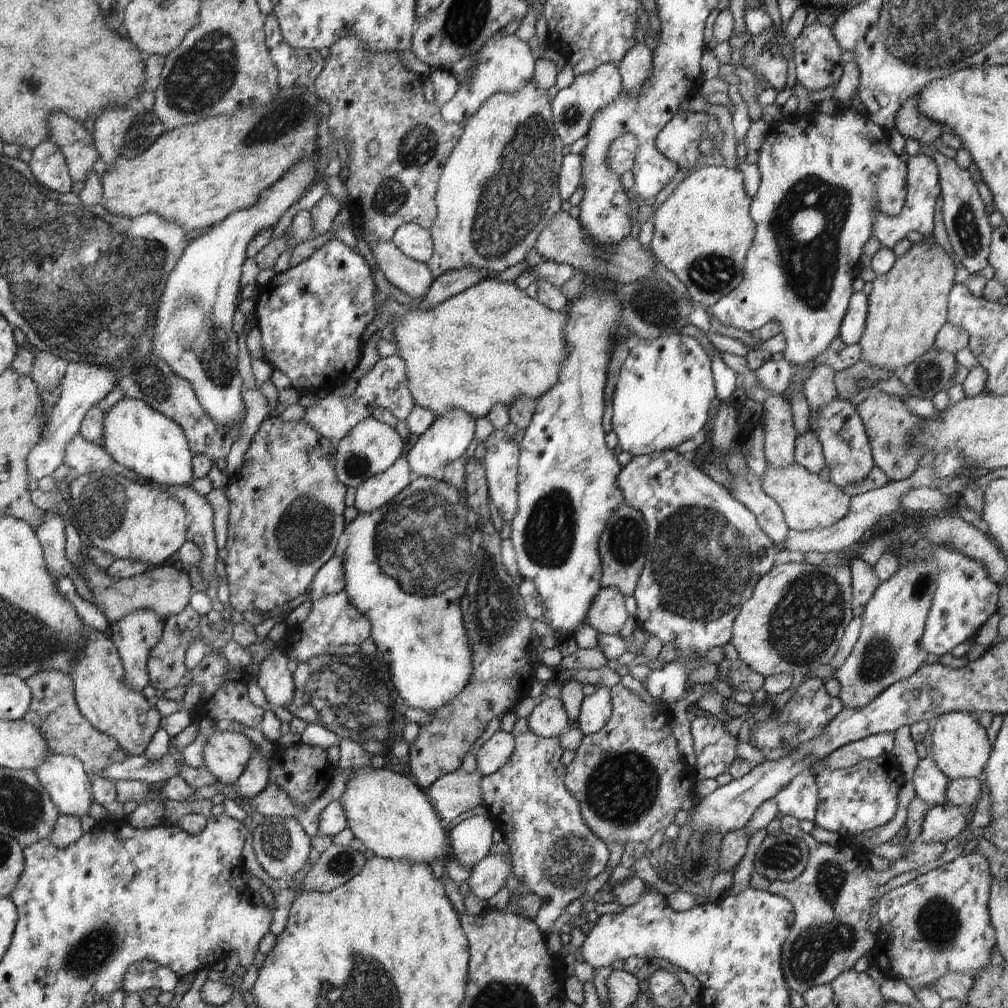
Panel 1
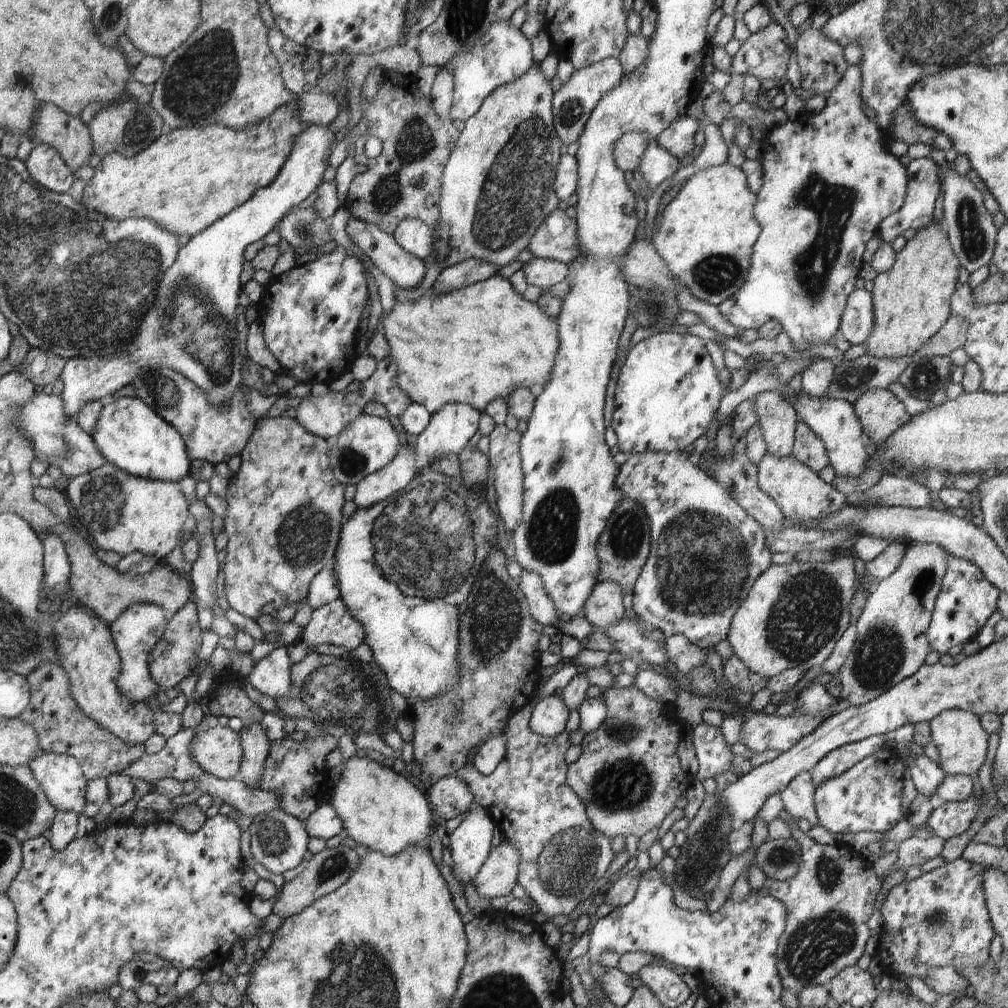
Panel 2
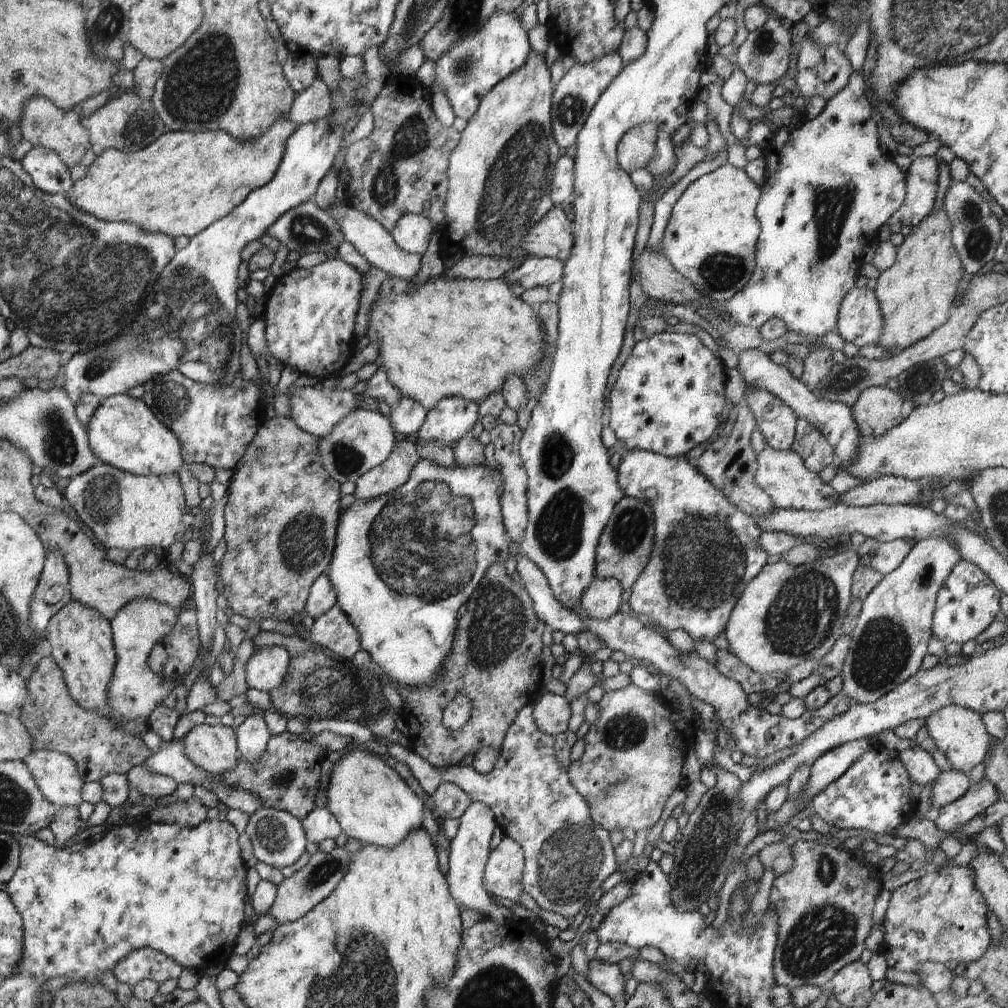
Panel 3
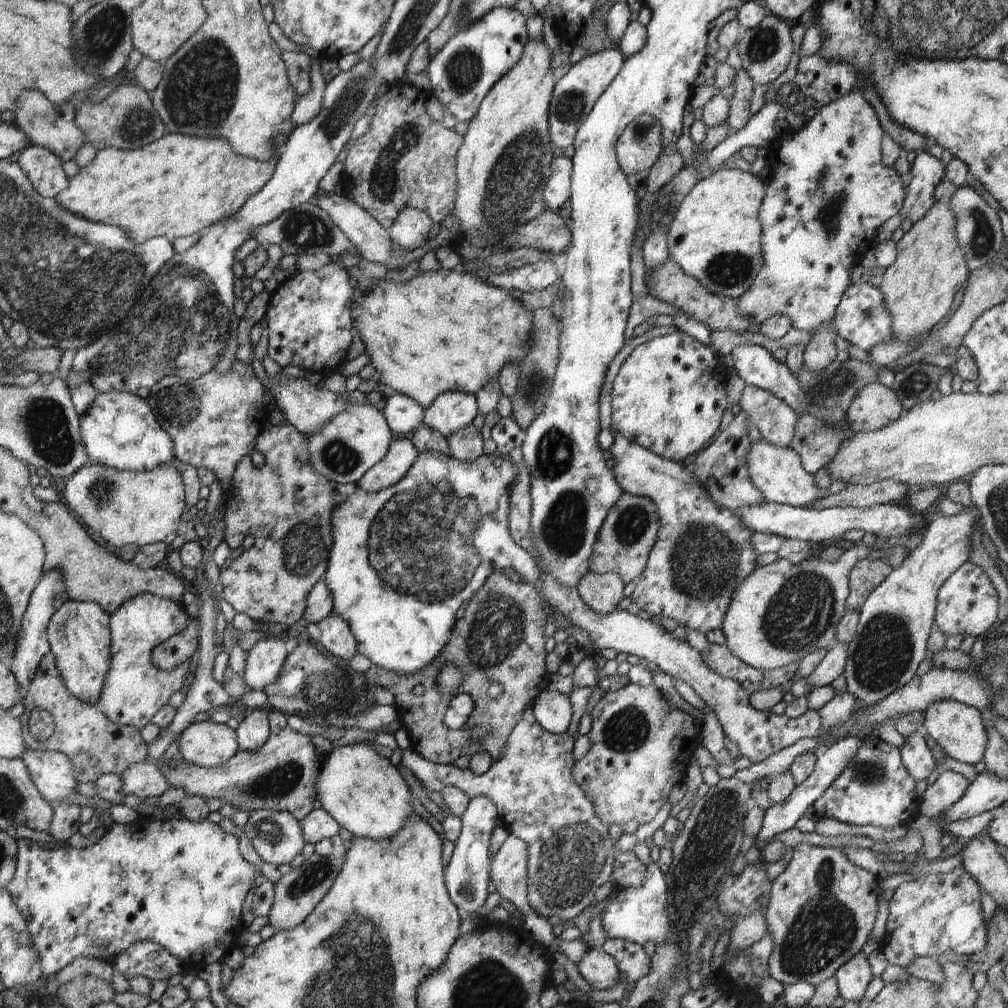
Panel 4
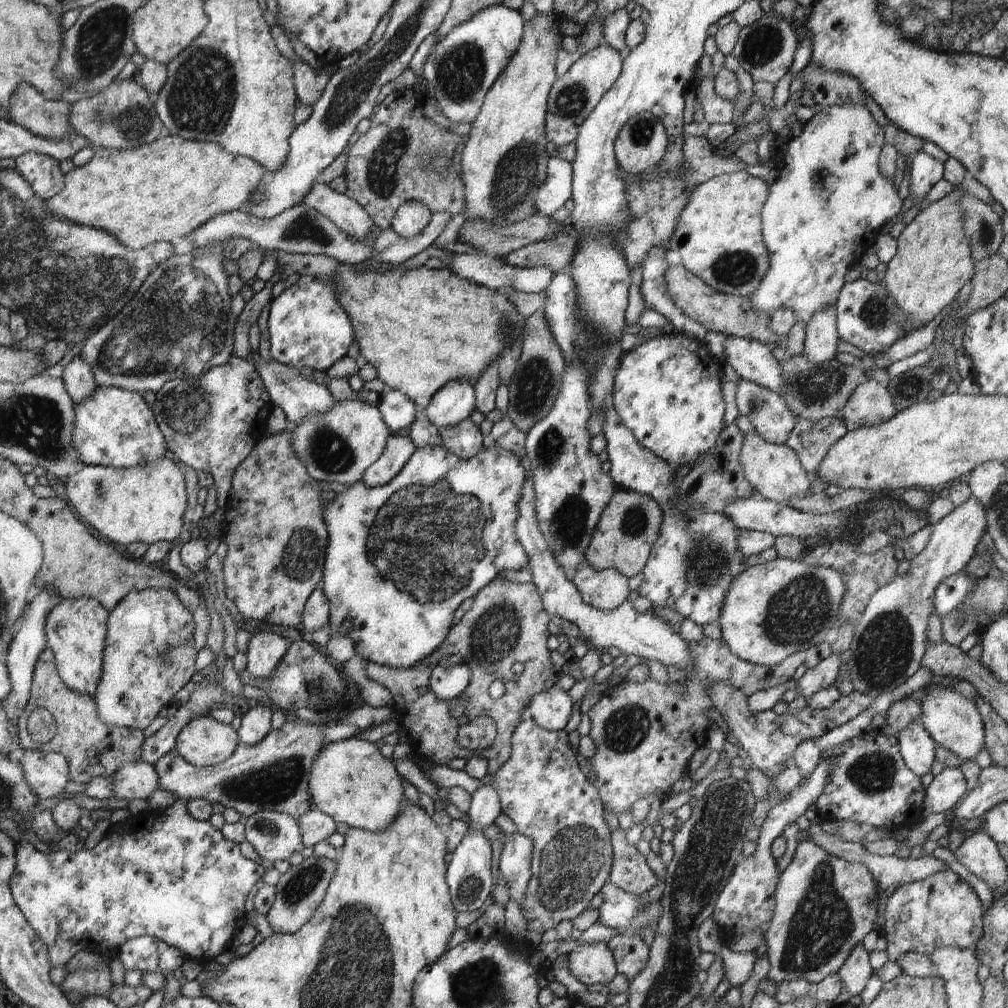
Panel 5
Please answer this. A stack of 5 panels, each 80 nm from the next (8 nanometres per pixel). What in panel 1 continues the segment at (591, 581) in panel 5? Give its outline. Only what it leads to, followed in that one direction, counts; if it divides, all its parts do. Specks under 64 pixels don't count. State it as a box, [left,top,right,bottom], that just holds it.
[585,587,629,635]

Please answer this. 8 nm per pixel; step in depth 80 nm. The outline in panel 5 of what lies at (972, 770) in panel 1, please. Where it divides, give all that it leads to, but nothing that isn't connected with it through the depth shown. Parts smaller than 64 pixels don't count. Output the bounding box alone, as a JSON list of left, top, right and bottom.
[918,685,985,761]

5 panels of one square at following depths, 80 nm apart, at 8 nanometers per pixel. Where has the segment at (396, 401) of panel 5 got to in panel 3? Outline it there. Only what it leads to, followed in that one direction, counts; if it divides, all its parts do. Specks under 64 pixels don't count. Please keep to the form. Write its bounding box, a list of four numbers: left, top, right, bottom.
[387,397,427,436]

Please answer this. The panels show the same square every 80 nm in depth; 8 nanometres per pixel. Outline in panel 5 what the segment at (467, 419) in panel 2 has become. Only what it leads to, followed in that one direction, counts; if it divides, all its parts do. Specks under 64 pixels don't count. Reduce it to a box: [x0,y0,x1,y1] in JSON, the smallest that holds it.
[424,379,475,428]

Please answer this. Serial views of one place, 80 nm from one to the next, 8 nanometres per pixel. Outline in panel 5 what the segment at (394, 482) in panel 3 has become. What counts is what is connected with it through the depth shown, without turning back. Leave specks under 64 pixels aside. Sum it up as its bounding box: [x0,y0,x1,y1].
[361,432,416,487]

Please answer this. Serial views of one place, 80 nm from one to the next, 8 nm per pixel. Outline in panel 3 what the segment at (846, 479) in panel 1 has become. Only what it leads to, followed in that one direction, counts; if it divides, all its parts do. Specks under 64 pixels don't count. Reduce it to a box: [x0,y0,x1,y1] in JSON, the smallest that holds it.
[737,349,860,468]

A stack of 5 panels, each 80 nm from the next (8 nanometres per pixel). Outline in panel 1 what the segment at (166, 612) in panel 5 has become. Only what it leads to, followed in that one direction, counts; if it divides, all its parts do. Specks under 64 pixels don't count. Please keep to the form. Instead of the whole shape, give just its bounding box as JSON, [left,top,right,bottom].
[110,609,166,693]

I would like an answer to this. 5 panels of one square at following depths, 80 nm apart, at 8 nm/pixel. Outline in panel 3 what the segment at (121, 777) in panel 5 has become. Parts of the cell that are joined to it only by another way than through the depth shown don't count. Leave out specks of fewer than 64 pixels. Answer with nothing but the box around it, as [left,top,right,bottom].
[125,765,178,796]

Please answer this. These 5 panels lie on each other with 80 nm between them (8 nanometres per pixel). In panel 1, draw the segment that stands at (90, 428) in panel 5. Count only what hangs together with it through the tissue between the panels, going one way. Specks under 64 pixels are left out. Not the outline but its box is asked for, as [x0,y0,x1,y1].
[102,397,193,487]

